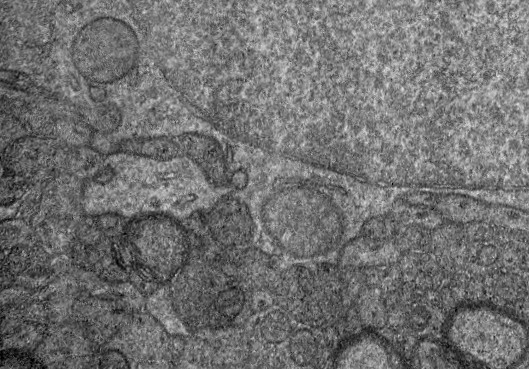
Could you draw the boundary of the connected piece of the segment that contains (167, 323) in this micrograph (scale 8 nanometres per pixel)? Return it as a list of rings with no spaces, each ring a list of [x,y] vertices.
[[[158,286],[147,295],[144,311],[153,316],[170,336],[188,338],[192,335],[193,331],[180,318],[173,305],[169,286]]]

